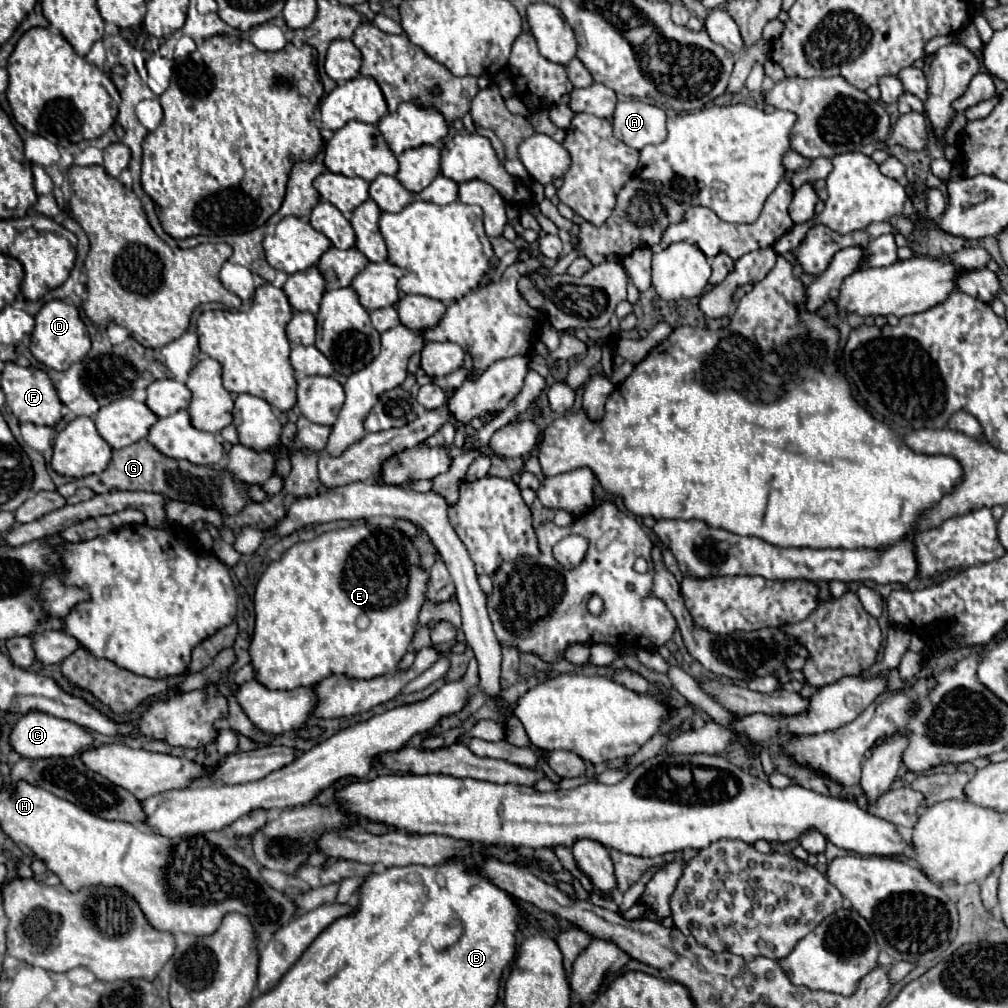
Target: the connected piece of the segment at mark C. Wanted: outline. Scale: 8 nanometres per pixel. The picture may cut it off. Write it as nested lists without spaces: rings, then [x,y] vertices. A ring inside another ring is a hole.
[[[28,712],[10,730],[10,746],[24,758],[50,758],[50,756],[74,756],[86,748],[92,748],[92,736],[78,724],[54,718],[44,712]]]

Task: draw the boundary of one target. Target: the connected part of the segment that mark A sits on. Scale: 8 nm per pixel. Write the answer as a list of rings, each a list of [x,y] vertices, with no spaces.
[[[624,100],[616,104],[612,126],[618,140],[642,150],[646,144],[660,144],[666,138],[666,112],[642,100]]]

